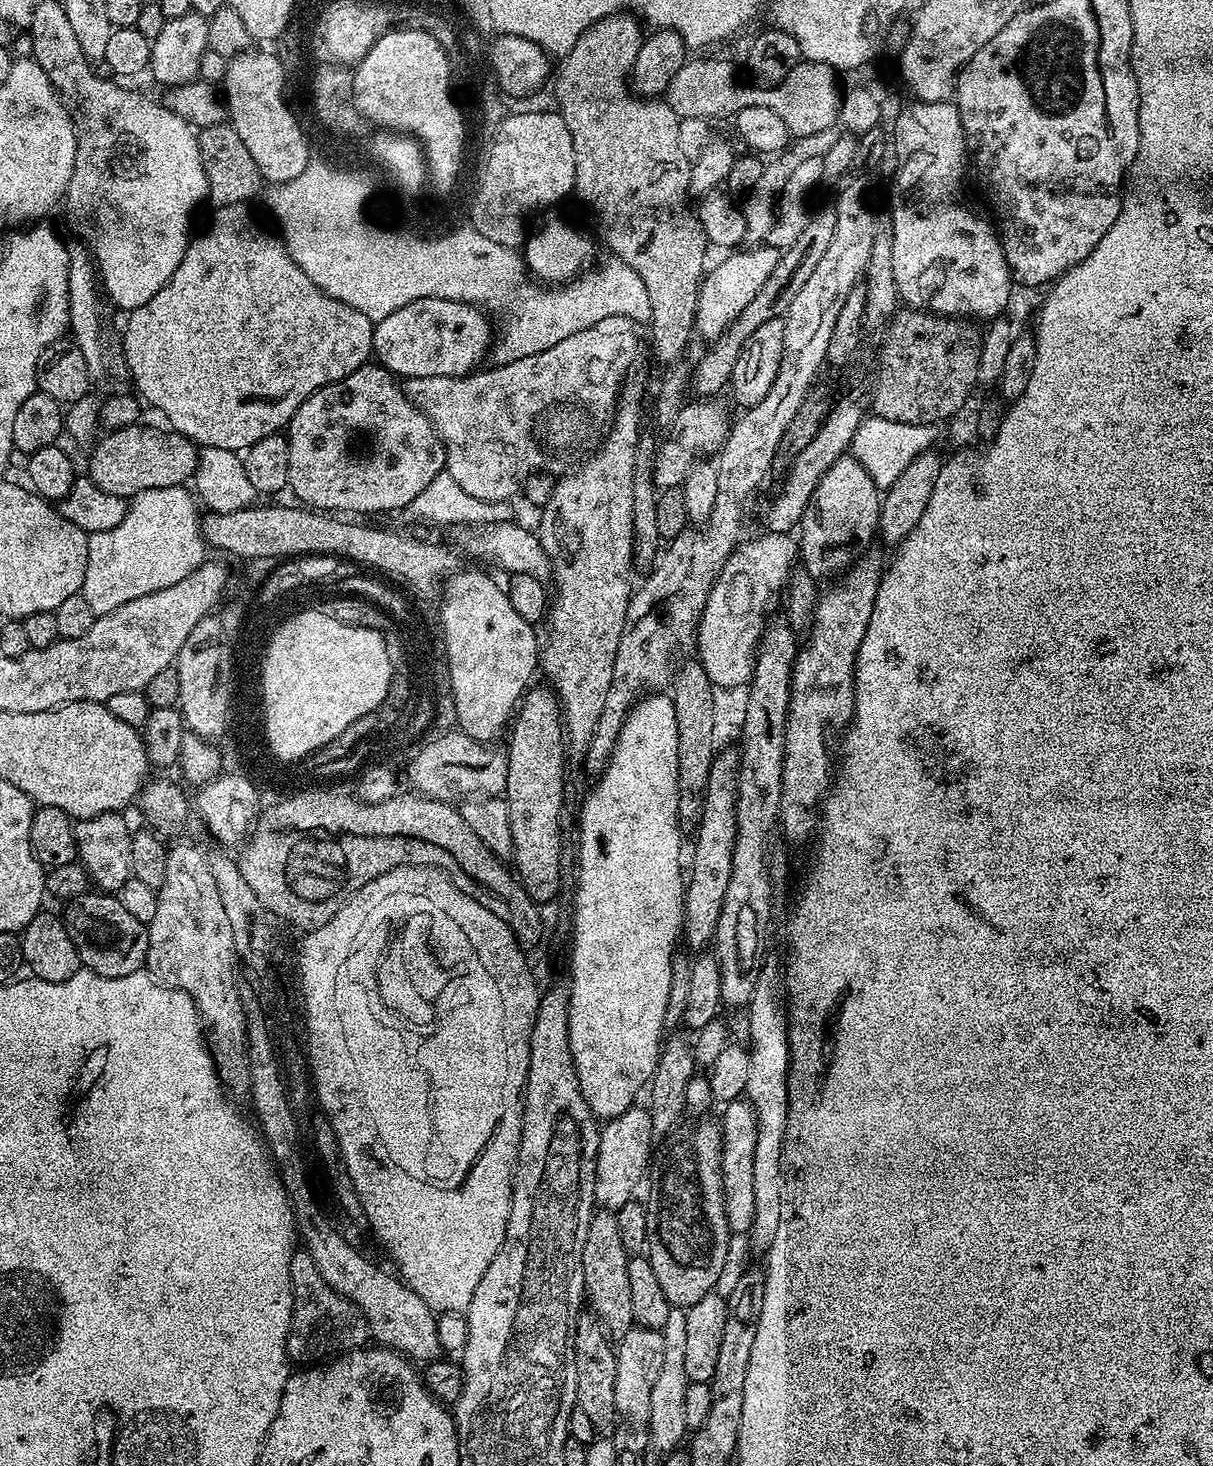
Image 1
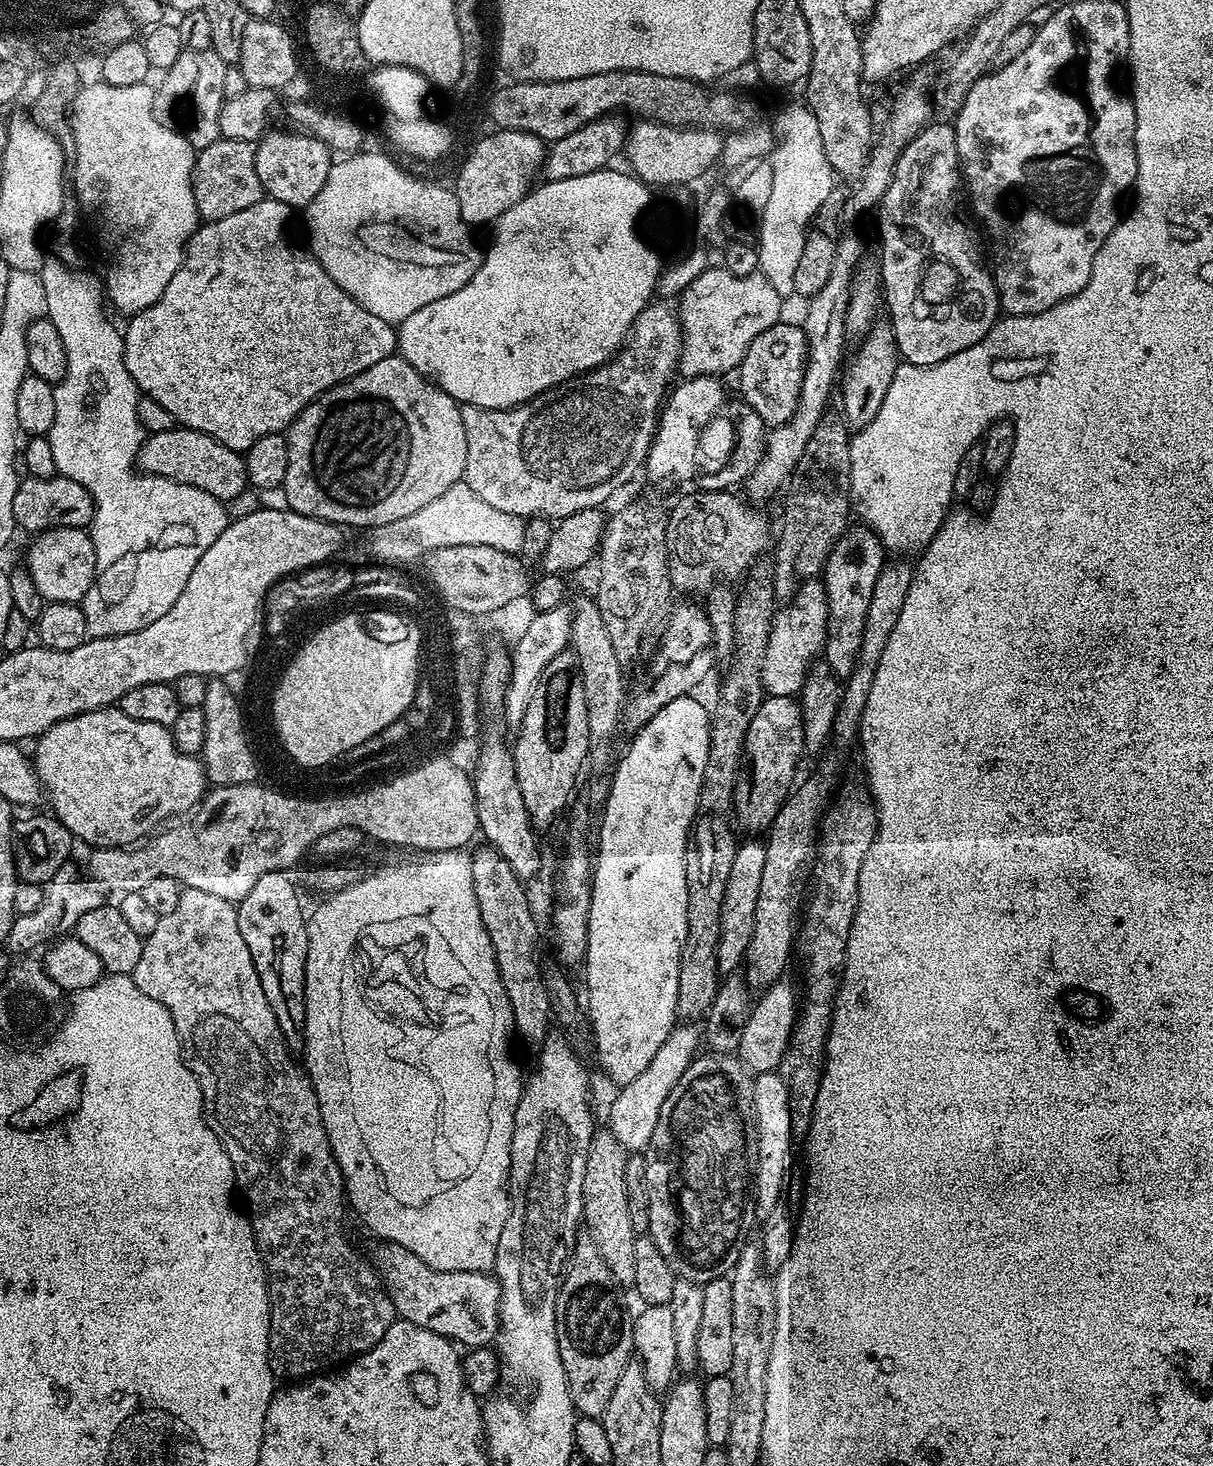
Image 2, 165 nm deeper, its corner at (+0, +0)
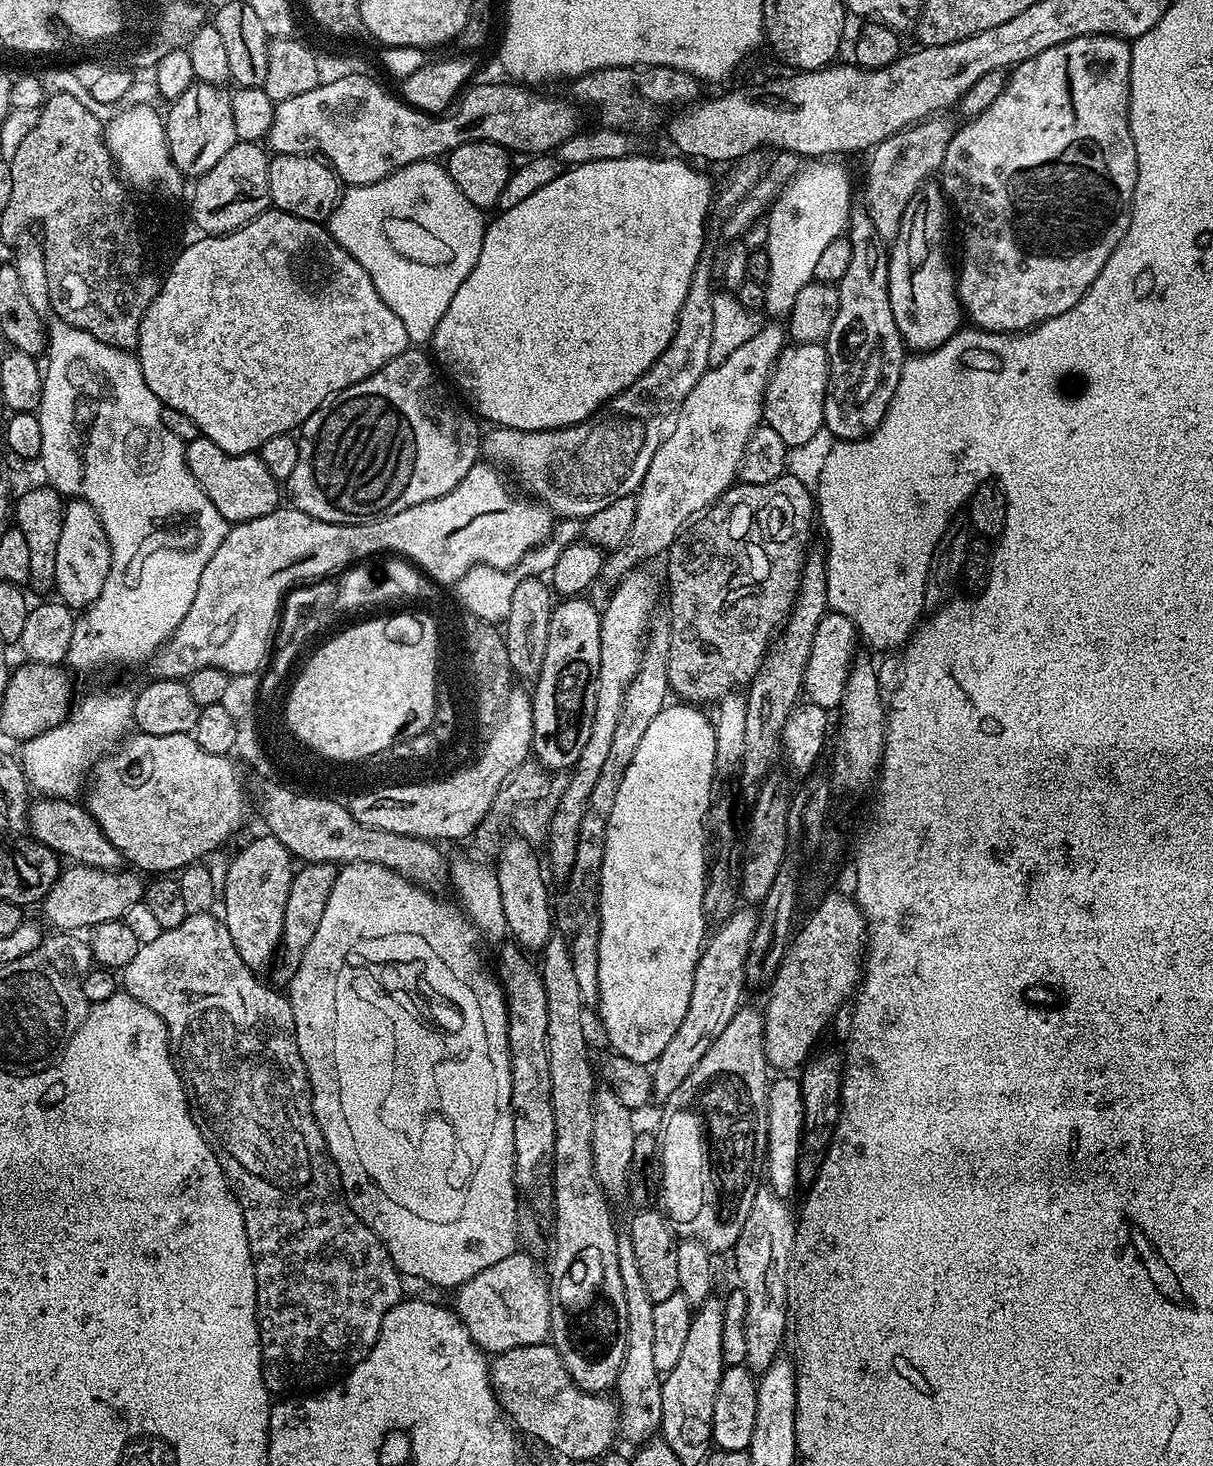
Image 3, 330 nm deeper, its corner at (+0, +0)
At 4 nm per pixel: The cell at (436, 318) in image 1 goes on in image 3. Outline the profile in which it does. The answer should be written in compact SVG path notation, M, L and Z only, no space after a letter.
M631 154L612 161L577 164L561 171L560 176L542 186L542 190L534 190L534 194L518 202L518 206L503 209L499 213L501 216L485 227L482 254L478 254L478 262L474 270L470 270L466 282L458 286L458 294L454 294L450 306L446 306L446 314L442 314L442 320L438 322L430 341L430 352L435 363L452 375L453 382L464 391L463 399L481 421L489 420L489 425L523 432L581 424L622 390L638 382L638 378L642 378L642 374L658 362L666 346L670 346L682 302L686 302L686 290L690 290L692 276L702 263L704 223L712 208L712 184L707 174L695 172L687 159L675 159L659 160L656 156Z

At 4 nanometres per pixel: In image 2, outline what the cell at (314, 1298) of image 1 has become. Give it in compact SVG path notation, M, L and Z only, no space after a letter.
M184 888L175 910L171 914L162 916L154 934L143 937L143 942L142 958L138 958L138 966L134 966L134 970L130 973L132 981L138 986L138 990L142 990L142 994L150 994L154 1002L162 1002L162 1006L170 1010L170 1018L174 1018L174 1030L178 1034L180 1053L184 1056L183 1063L194 1074L200 1087L204 1103L204 1121L210 1126L210 1130L214 1130L214 1134L220 1139L230 1158L232 1179L238 1189L242 1204L242 1199L244 1199L243 1207L246 1209L246 1215L252 1221L256 1249L260 1251L260 1261L264 1263L264 1273L268 1279L268 1313L270 1314L268 1361L272 1367L273 1377L315 1376L341 1362L347 1362L359 1356L361 1352L369 1352L384 1337L392 1321L397 1319L397 1314L390 1298L384 1292L384 1283L381 1282L376 1269L372 1267L369 1257L365 1253L363 1256L348 1241L348 1236L344 1233L344 1208L346 1212L344 1176L340 1172L338 1162L329 1146L328 1136L322 1126L318 1100L312 1090L308 1073L297 1061L296 1064L292 1061L293 1053L288 1043L284 1041L284 1035L278 1026L278 1018L274 1018L274 1010L270 1010L270 1002L266 1002L266 994L262 994L262 982L254 970L254 958L250 958L250 950L242 938L242 930L238 930L236 904L226 898L217 898L215 894L206 894L206 890Z

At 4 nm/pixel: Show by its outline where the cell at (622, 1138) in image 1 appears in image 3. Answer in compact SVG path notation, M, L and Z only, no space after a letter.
M740 906L732 913L729 920L723 921L716 933L711 933L705 943L696 969L694 970L694 986L690 994L690 1006L686 1010L686 1018L682 1018L682 1026L674 1030L674 1038L670 1038L666 1050L654 1062L652 1072L652 1090L657 1097L666 1098L686 1082L690 1070L698 1066L702 1054L710 1050L712 1040L726 1030L730 1018L742 1006L740 995L746 989L744 967L750 954L750 942L756 933L758 912L752 906Z

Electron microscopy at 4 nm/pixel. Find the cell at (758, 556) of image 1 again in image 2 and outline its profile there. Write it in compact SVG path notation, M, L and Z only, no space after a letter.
M819 579L806 580L791 597L790 602L775 613L771 629L767 633L768 652L766 648L766 660L768 656L768 669L764 668L760 673L760 680L765 693L770 696L791 696L795 697L803 686L804 678L814 661L823 653L824 639L828 636L828 603L826 602L826 590Z

